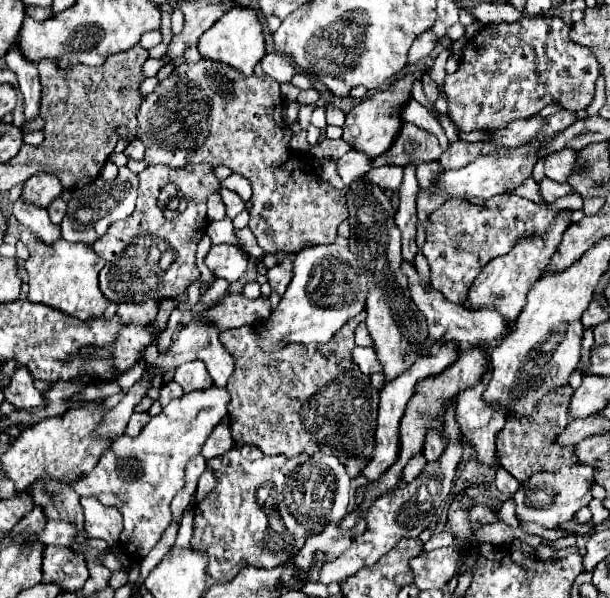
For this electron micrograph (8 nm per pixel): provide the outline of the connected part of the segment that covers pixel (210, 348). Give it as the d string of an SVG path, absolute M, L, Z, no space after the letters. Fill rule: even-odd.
M191 322L191 324L187 324L187 326L183 326L183 328L179 330L177 338L171 342L171 346L169 346L167 352L159 354L153 362L145 362L147 384L151 386L151 382L153 382L153 378L155 378L157 374L165 376L165 374L173 372L175 368L179 368L183 362L191 362L191 360L201 360L201 362L205 362L207 372L211 374L211 378L213 378L213 382L215 382L217 386L225 386L227 380L229 380L229 376L233 374L233 364L235 364L235 360L233 360L233 356L223 348L223 344L219 342L219 330L217 330L217 328L211 328L211 326L205 324L205 322Z

